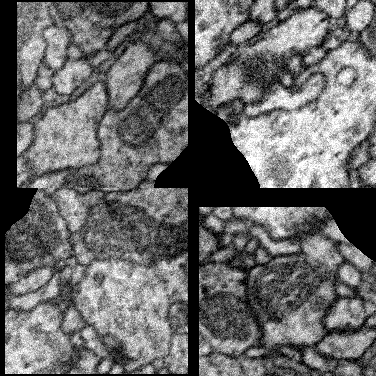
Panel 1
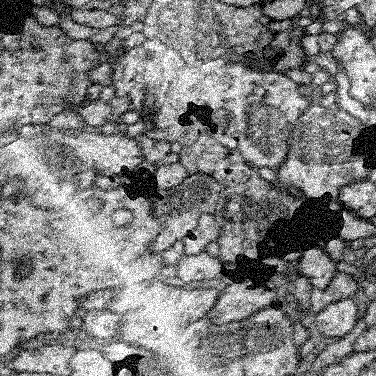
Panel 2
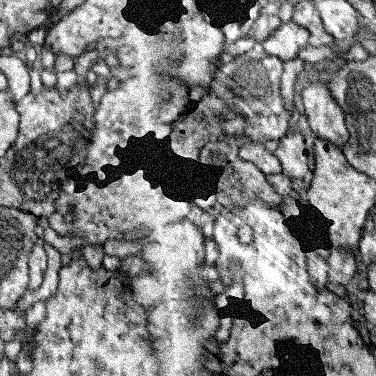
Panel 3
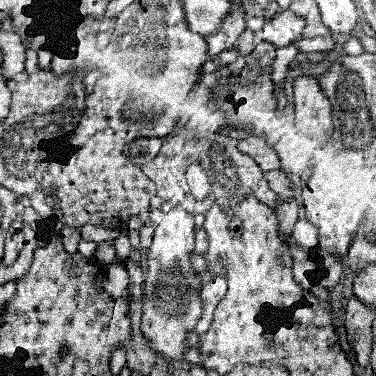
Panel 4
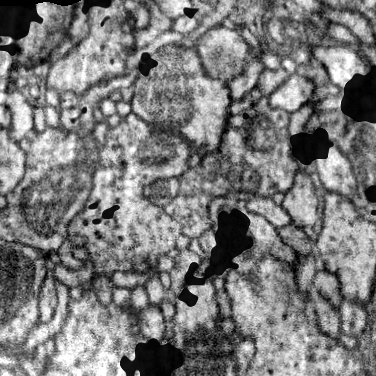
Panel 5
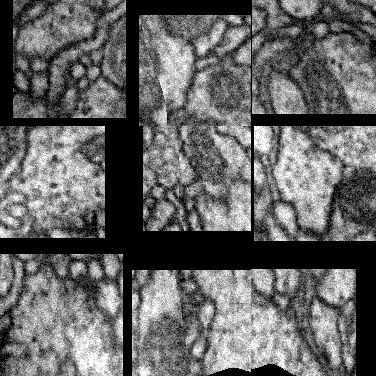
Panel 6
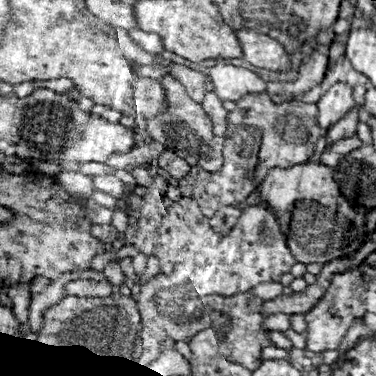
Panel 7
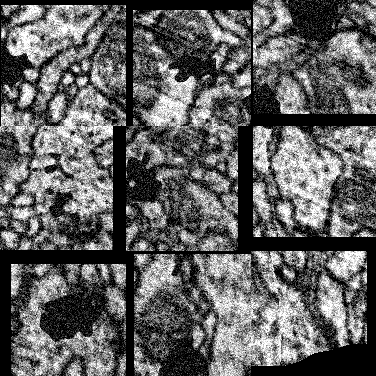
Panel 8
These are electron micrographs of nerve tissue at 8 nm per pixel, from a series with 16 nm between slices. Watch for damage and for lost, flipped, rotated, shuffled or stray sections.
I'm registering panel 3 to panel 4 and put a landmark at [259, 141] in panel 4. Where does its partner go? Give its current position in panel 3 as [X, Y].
[258, 148]

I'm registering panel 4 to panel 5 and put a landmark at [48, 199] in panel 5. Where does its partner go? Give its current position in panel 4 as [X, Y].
[28, 143]

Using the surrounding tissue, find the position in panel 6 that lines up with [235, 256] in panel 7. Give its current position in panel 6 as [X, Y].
[65, 132]

